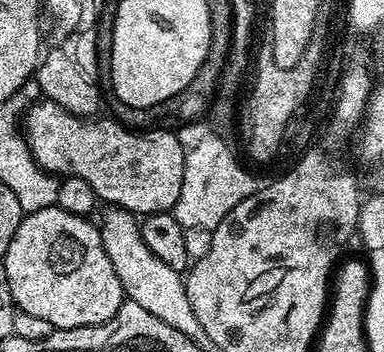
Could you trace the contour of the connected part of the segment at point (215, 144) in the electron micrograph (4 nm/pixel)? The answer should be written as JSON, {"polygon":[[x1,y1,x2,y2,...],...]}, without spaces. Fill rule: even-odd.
{"polygon":[[197,120,187,126,181,126,178,137,184,149,184,171,182,172,182,192,178,192,178,200,174,213,178,224,185,231,205,230,211,232,246,196,250,196,258,188,250,175,244,171,242,163,236,159,234,151,220,134,215,134,203,121]]}

